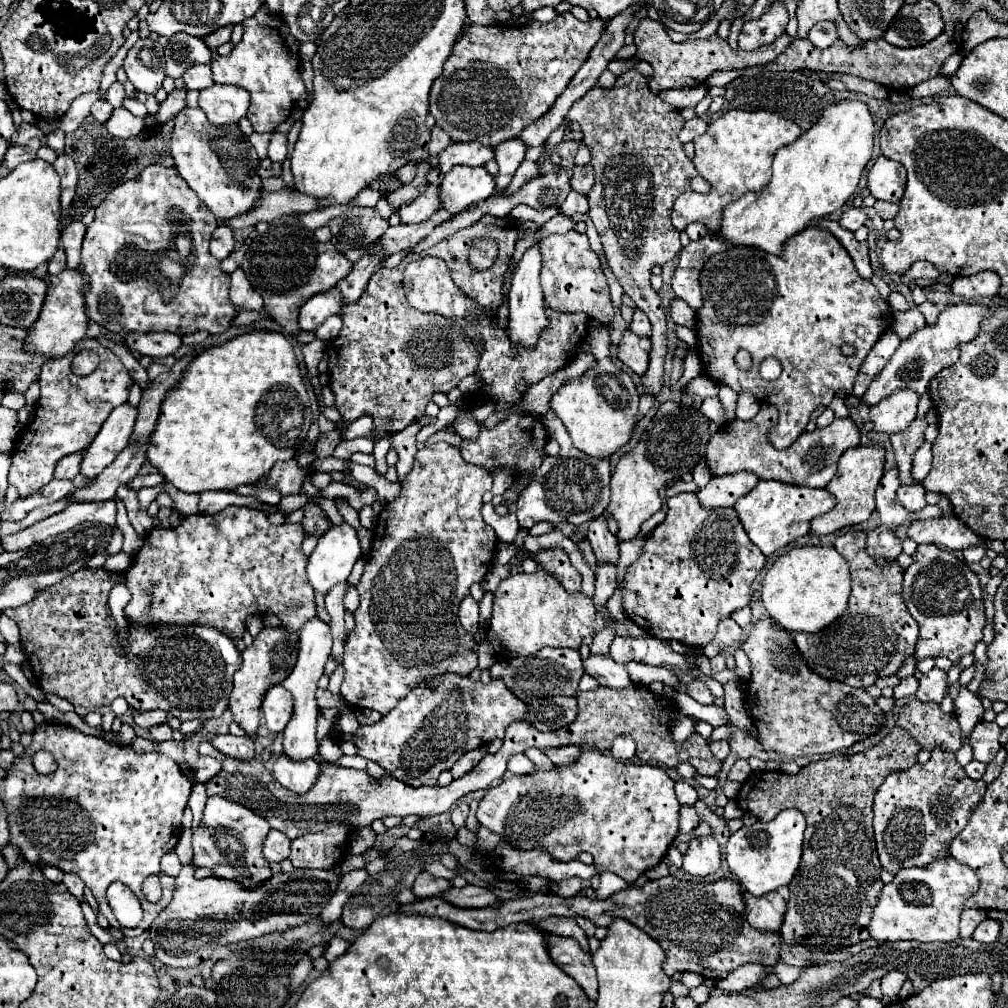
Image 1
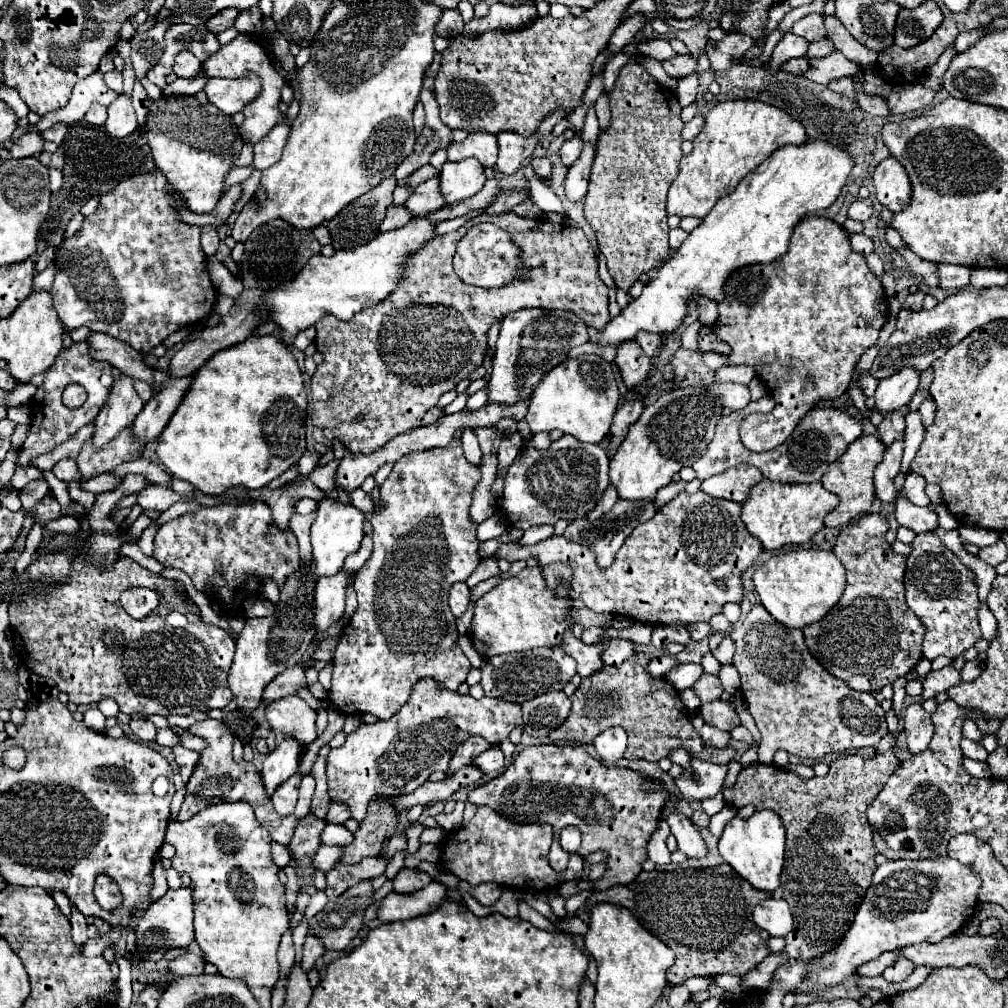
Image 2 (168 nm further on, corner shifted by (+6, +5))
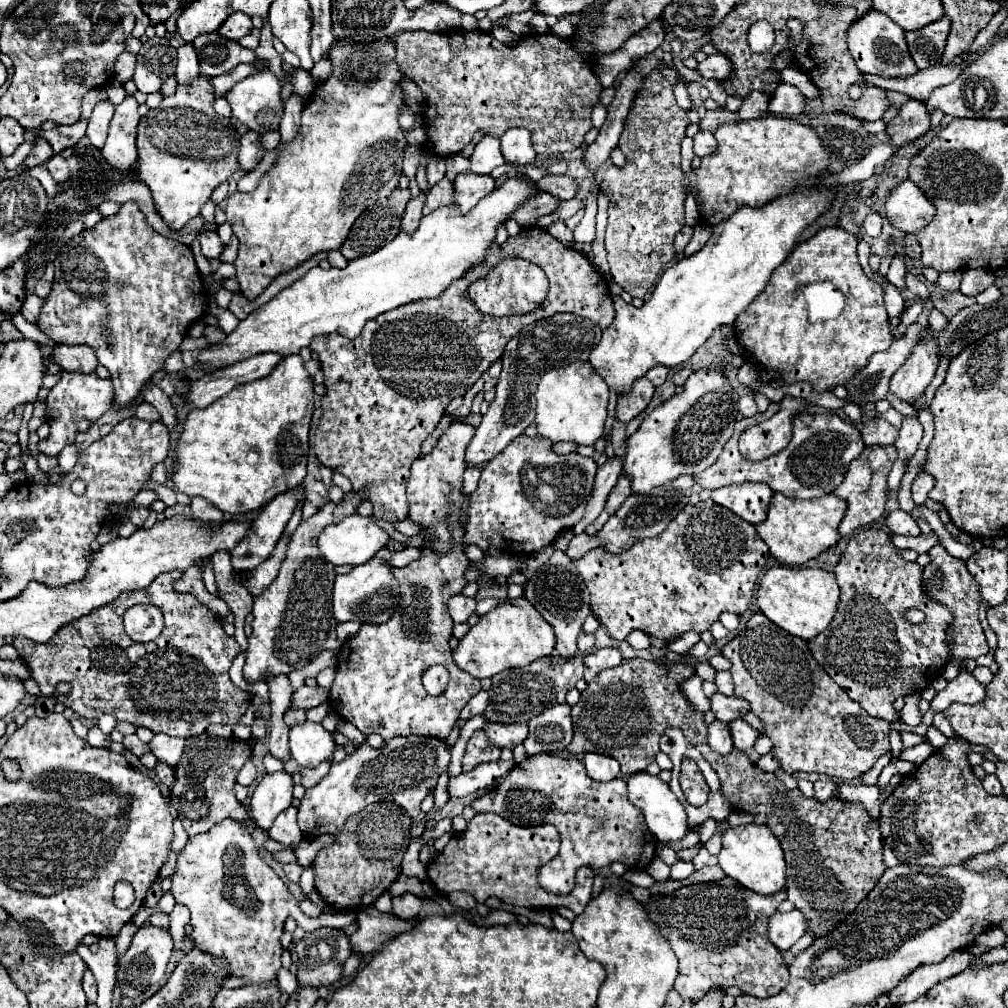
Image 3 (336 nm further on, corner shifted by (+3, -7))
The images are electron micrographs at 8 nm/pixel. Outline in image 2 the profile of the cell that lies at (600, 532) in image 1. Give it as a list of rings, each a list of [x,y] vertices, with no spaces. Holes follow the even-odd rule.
[[[609,485],[607,491],[603,493],[603,499],[599,501],[599,505],[591,513],[587,513],[587,521],[599,521],[599,517],[603,517],[603,513],[607,513],[607,509],[611,509],[617,503],[617,499],[619,499],[617,491]]]

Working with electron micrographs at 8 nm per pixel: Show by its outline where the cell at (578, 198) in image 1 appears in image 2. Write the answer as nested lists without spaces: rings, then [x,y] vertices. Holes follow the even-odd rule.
[[[583,143],[583,153],[581,153],[579,161],[575,161],[575,165],[569,167],[569,173],[565,179],[565,193],[567,193],[569,201],[581,201],[585,197],[593,157],[595,157],[595,145]]]

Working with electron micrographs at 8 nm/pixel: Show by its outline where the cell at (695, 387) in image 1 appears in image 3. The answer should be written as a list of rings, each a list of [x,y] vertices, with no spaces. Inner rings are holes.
[[[746,393],[744,397],[740,397],[740,401],[738,401],[738,411],[740,411],[744,417],[754,417],[754,415],[758,413],[756,401],[754,401],[754,393]]]

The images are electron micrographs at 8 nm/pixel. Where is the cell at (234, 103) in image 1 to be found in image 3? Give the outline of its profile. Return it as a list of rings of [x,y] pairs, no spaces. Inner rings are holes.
[[[264,69],[262,73],[254,73],[254,75],[246,77],[244,81],[240,81],[238,85],[234,85],[228,91],[226,99],[232,107],[234,119],[242,121],[250,131],[256,131],[262,135],[266,131],[276,131],[280,127],[282,113],[284,113],[284,103],[282,103],[280,91],[282,91],[282,81],[274,73]]]

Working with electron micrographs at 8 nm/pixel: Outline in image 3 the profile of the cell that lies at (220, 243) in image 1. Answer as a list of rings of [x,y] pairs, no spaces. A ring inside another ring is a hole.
[[[202,233],[198,239],[200,239],[200,245],[202,245],[202,255],[206,259],[216,259],[224,249],[218,233]]]

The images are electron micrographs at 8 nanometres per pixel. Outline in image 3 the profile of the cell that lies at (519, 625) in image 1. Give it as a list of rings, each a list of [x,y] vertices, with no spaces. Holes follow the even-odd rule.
[[[520,597],[514,601],[508,599],[490,613],[482,615],[480,621],[470,627],[470,631],[460,639],[458,647],[452,649],[452,659],[462,671],[470,673],[476,679],[484,679],[494,677],[504,669],[530,665],[532,661],[550,655],[554,651],[554,645],[556,639],[552,627],[544,621],[542,615],[536,613],[534,605]]]

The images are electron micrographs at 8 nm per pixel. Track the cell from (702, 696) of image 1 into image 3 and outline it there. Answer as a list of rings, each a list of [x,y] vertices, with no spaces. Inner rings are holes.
[[[722,693],[712,695],[710,703],[712,703],[712,711],[714,711],[716,719],[726,721],[726,723],[730,723],[734,719],[740,719],[750,711],[748,701],[738,699],[738,697],[728,697],[728,695],[722,695]]]

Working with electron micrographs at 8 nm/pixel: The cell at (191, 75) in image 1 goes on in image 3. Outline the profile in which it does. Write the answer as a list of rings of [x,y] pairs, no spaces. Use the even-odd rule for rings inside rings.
[[[186,43],[178,49],[178,67],[176,67],[176,81],[180,83],[188,83],[194,77],[198,77],[200,69],[198,69],[198,57],[194,53],[192,43]]]

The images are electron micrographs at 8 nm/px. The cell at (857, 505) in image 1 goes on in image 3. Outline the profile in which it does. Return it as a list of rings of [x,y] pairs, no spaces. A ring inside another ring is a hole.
[[[888,445],[888,447],[866,447],[862,451],[862,455],[850,463],[850,469],[846,471],[846,479],[834,491],[834,495],[842,497],[848,503],[846,517],[842,519],[842,523],[838,527],[840,535],[852,535],[854,531],[874,523],[884,513],[886,499],[888,499],[886,477],[890,473],[894,461],[896,461],[896,449],[894,449],[894,445]]]

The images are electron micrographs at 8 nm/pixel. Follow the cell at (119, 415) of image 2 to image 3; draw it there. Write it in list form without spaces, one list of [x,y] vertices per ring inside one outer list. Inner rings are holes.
[[[128,201],[116,215],[106,217],[92,229],[68,239],[58,251],[54,265],[56,277],[52,291],[44,301],[36,325],[58,345],[88,345],[94,349],[98,363],[104,365],[112,375],[116,389],[114,405],[128,407],[142,385],[146,385],[156,371],[164,369],[166,357],[180,347],[190,323],[206,315],[206,285],[196,267],[192,249],[180,241],[156,233],[148,225],[138,205]]]

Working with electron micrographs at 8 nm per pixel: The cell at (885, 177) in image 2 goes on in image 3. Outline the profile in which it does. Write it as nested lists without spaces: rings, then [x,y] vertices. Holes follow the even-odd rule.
[[[908,179],[890,191],[886,201],[888,221],[904,233],[916,233],[934,219],[934,203]]]

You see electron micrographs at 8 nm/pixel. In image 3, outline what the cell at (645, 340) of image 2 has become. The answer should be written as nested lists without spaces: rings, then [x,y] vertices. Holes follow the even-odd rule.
[[[658,365],[658,367],[654,367],[652,371],[648,371],[646,377],[648,377],[648,381],[650,381],[654,387],[660,387],[660,385],[666,381],[666,377],[668,377],[668,369],[662,367],[662,365]]]

